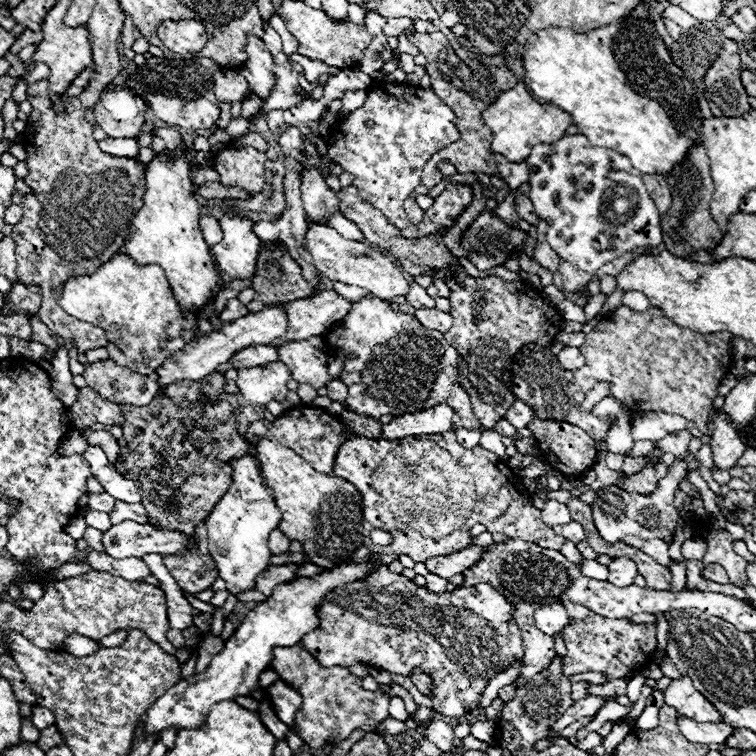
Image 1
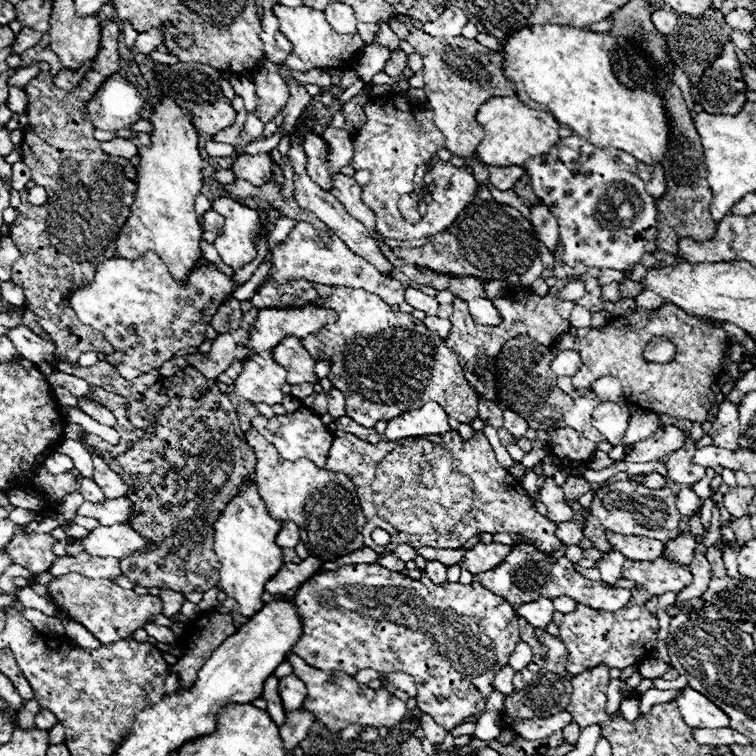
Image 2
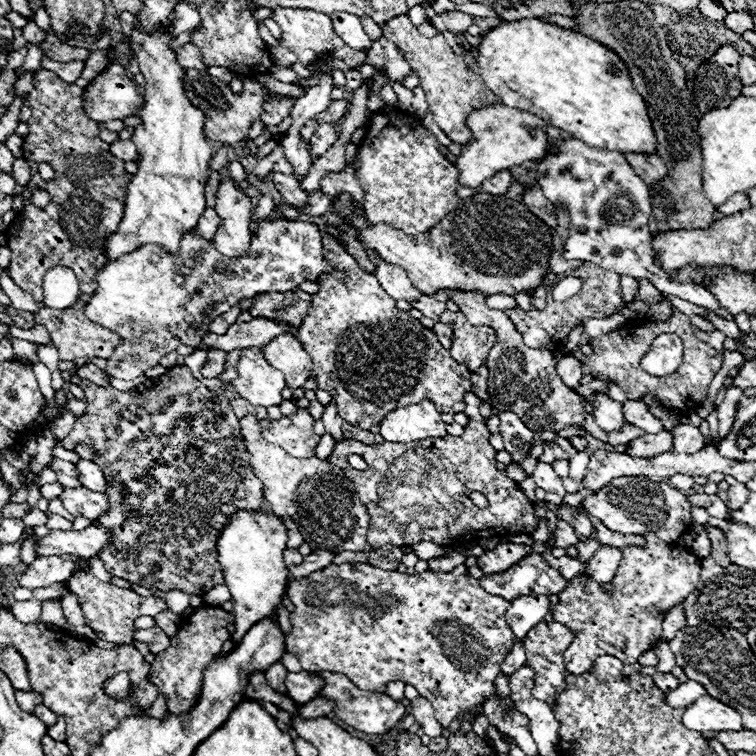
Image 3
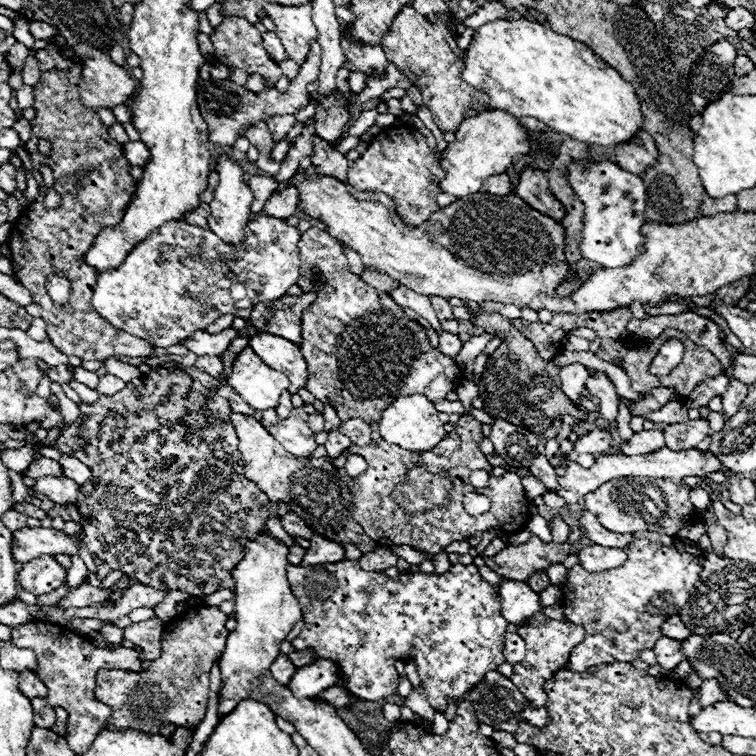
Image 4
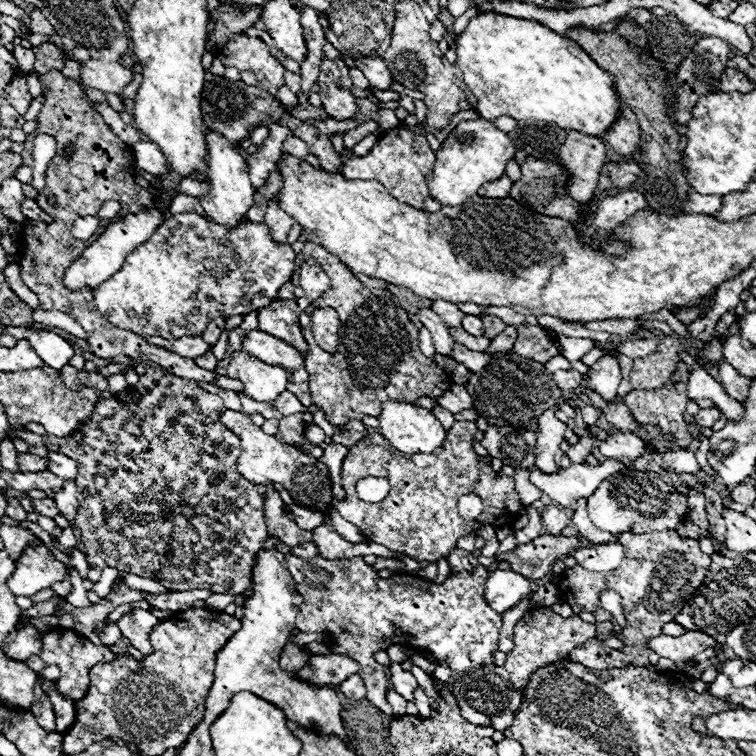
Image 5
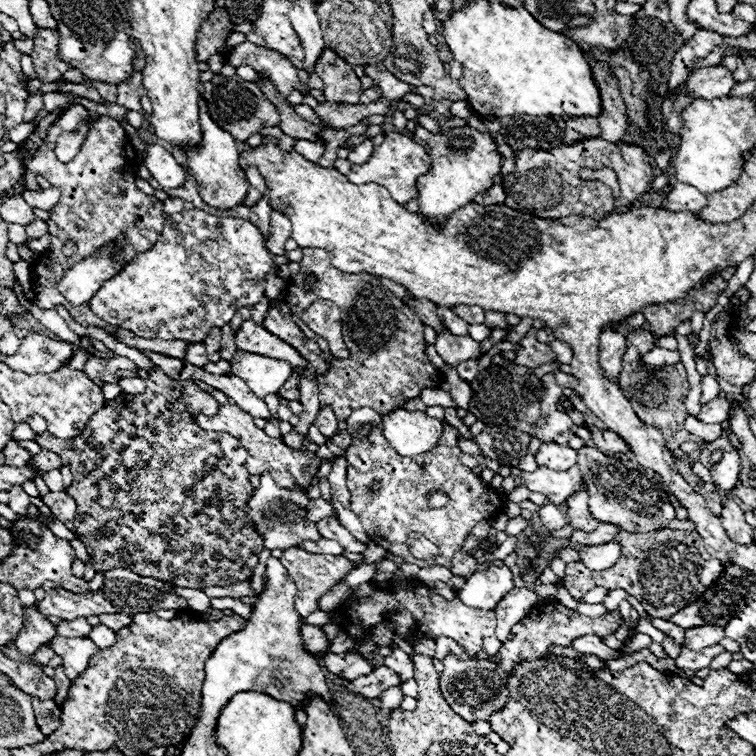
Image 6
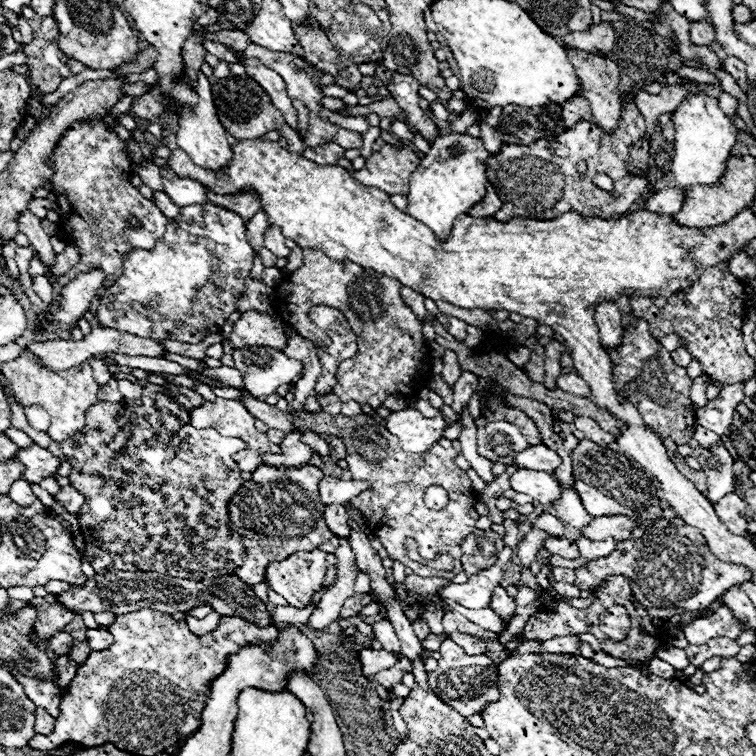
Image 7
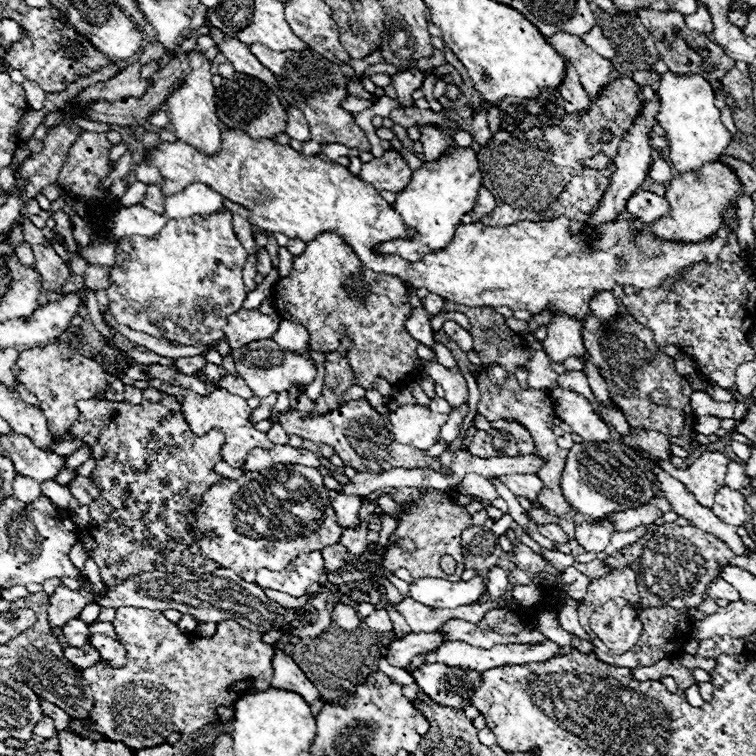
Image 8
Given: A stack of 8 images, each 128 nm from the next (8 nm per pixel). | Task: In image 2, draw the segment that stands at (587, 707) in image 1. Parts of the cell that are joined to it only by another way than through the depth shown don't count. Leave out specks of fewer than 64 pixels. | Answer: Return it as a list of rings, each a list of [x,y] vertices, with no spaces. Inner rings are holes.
[[[558,712],[550,718],[536,718],[536,720],[516,720],[516,734],[524,740],[540,740],[548,738],[556,730],[562,730],[572,722],[570,712]]]

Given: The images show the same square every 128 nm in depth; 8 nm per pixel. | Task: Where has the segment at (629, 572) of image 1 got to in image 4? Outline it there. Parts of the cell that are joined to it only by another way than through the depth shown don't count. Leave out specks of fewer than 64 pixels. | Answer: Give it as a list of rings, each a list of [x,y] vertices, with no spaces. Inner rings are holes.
[[[596,544],[582,548],[578,558],[580,558],[580,564],[592,574],[618,568],[626,562],[626,554],[622,548],[606,548],[606,546],[596,546]]]

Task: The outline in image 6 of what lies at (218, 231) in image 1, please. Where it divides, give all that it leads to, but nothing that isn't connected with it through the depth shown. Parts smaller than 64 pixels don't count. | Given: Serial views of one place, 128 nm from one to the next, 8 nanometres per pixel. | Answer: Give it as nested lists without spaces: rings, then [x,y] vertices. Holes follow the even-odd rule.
[[[168,198],[168,200],[164,200],[164,208],[166,208],[166,214],[172,214],[172,212],[180,212],[180,210],[190,210],[192,204],[186,200],[180,200],[180,198]]]

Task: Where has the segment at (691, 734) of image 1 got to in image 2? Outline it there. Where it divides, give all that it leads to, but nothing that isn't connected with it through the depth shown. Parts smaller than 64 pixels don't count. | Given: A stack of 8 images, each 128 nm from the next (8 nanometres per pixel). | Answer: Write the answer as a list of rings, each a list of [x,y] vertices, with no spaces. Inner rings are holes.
[[[692,728],[692,738],[698,744],[708,746],[728,746],[728,744],[750,744],[748,736],[732,730],[732,728]]]

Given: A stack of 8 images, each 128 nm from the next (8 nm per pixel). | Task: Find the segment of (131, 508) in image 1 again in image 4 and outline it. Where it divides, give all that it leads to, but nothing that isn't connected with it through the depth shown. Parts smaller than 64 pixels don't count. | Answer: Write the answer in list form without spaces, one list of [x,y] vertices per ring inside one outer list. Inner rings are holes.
[[[46,476],[44,480],[38,480],[34,486],[36,492],[48,496],[54,504],[74,504],[78,508],[78,492],[80,492],[80,484],[76,484],[70,478],[54,478],[54,476]]]

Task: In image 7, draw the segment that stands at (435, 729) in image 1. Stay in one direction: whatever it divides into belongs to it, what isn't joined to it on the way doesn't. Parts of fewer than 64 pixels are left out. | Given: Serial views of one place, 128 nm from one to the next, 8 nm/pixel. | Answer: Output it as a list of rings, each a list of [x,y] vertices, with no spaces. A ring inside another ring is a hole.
[[[382,620],[382,622],[376,622],[376,624],[372,624],[372,626],[374,626],[376,638],[378,638],[378,642],[382,644],[382,648],[400,656],[402,650],[400,650],[400,644],[398,644],[398,638],[396,638],[396,634],[394,634],[392,624],[390,624],[388,620]]]

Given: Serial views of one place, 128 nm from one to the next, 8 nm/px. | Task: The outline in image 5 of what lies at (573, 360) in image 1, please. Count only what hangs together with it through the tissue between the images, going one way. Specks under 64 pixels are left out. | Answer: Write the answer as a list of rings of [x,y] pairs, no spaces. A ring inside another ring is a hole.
[[[558,370],[558,372],[554,372],[554,380],[562,390],[574,390],[574,388],[582,386],[584,374],[580,374],[576,370]]]

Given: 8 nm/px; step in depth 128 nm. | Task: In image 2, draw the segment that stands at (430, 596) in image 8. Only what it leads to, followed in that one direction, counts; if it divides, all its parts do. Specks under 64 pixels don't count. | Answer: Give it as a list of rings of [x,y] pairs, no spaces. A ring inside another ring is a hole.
[[[534,600],[532,604],[524,604],[524,608],[518,610],[520,616],[524,616],[533,627],[545,629],[554,616],[556,608],[552,600]],[[520,642],[518,646],[516,646],[516,650],[514,650],[514,654],[510,656],[510,660],[508,660],[508,664],[510,664],[510,668],[514,670],[514,672],[520,672],[532,658],[530,658],[530,648],[524,644],[524,642]]]

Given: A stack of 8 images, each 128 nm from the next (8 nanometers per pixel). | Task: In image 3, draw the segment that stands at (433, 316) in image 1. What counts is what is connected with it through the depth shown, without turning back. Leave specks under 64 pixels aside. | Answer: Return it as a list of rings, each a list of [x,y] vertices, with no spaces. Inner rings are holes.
[[[436,322],[432,330],[436,332],[440,344],[444,344],[444,348],[450,348],[450,344],[452,344],[452,336],[454,336],[454,334],[452,334],[452,326],[442,324],[442,322]]]

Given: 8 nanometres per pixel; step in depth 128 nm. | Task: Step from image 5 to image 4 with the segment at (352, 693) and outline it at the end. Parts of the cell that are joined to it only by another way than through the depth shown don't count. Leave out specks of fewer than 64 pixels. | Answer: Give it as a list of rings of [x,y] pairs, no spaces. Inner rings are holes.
[[[336,684],[336,688],[328,688],[328,692],[322,692],[320,696],[316,696],[316,700],[322,702],[322,704],[330,704],[336,710],[342,708],[342,706],[346,706],[350,702],[346,688],[340,686],[340,684]]]

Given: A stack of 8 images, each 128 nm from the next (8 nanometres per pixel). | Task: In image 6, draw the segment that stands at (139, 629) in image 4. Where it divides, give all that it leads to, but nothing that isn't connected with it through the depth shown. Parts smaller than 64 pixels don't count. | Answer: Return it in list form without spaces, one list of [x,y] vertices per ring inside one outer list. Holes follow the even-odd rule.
[[[116,612],[116,614],[106,614],[106,616],[98,616],[100,622],[112,630],[118,630],[118,628],[124,628],[124,626],[130,626],[132,624],[132,616],[130,614],[122,614],[122,612]]]

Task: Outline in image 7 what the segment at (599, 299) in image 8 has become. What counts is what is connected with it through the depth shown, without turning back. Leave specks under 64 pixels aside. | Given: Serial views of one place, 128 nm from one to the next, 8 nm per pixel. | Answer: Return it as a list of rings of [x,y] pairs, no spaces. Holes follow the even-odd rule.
[[[614,302],[596,306],[596,326],[600,330],[600,342],[604,350],[616,350],[622,344],[622,314]]]

